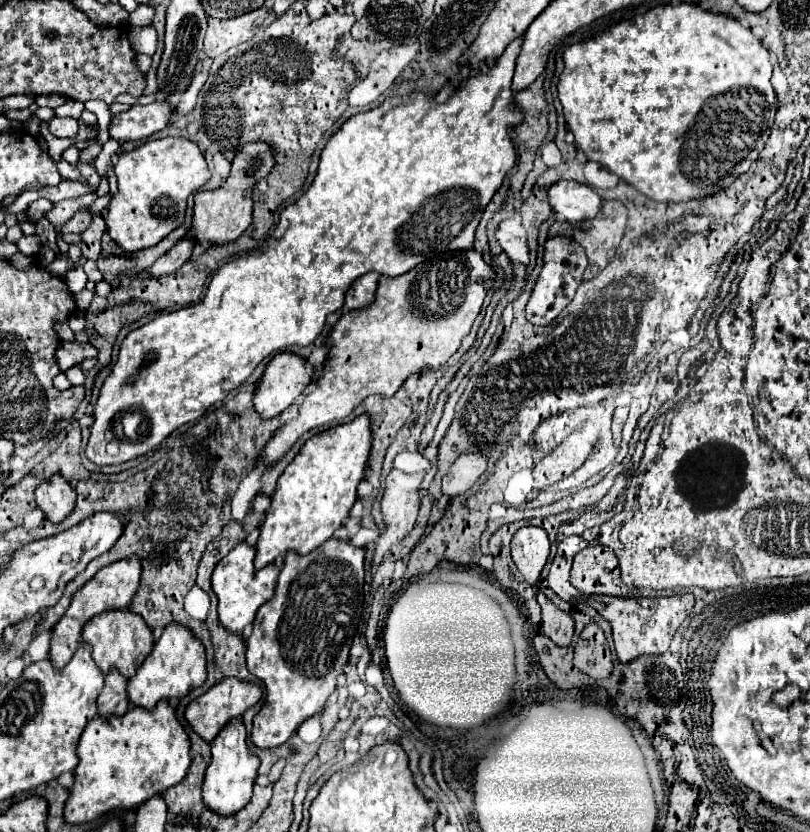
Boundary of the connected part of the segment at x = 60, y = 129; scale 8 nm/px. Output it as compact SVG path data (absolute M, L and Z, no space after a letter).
M54 116L50 120L50 132L58 138L74 138L78 134L80 122L76 118L58 118Z

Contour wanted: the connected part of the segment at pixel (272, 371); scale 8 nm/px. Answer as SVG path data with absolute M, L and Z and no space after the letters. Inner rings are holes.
M288 352L272 356L272 360L266 364L266 370L264 370L256 390L254 390L254 398L252 398L254 410L264 420L280 416L286 408L292 406L292 402L308 388L308 384L312 380L314 380L314 366L310 366L304 358L288 354Z

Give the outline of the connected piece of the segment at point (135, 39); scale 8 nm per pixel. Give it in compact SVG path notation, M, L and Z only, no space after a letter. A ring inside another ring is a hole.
M130 26L128 28L130 42L134 46L134 52L142 52L152 56L156 50L156 30L152 26Z

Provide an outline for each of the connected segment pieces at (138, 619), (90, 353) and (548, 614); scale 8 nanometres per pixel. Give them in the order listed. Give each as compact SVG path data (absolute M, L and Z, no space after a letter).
M114 610L114 612L104 612L100 616L94 616L82 628L80 640L92 646L92 658L96 666L102 670L102 674L108 674L112 668L116 668L126 678L132 678L136 674L138 666L144 662L144 658L150 654L154 646L152 630L146 626L142 616L130 610Z
M62 340L56 350L56 362L64 372L82 362L84 358L96 358L96 348L90 342L66 342Z
M536 592L537 601L542 608L542 632L554 642L562 647L568 647L572 642L575 630L575 623L570 614L562 612L544 596L544 593Z

